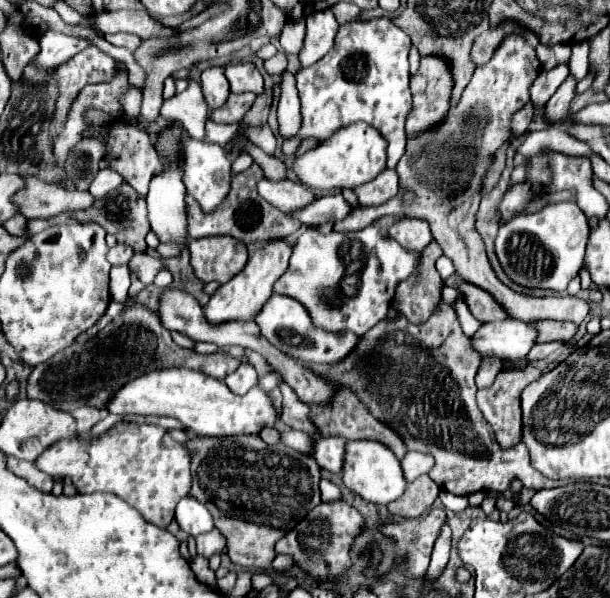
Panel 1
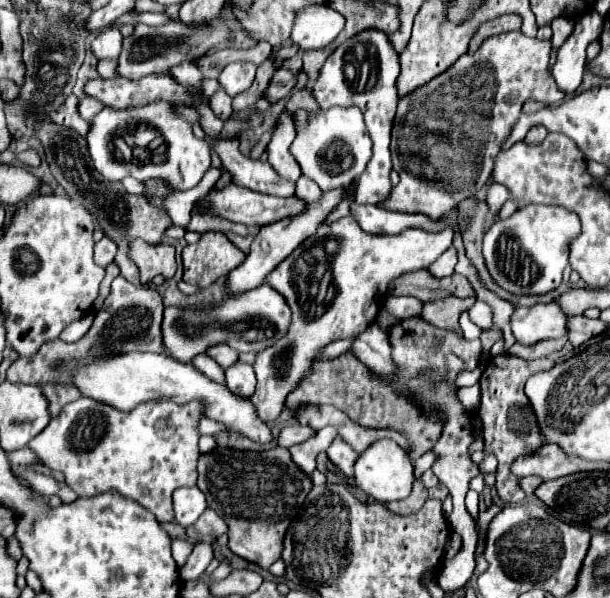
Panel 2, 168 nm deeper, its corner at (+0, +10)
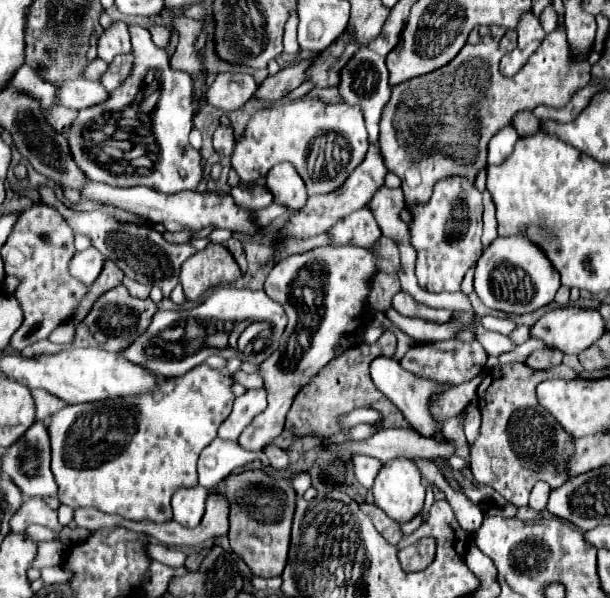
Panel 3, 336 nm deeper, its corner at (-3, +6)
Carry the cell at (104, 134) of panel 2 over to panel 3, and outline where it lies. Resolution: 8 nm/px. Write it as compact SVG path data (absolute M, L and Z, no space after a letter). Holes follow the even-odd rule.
M136 25L129 31L135 57L133 74L139 72L145 76L129 76L125 84L111 94L107 104L79 110L79 116L69 130L75 162L89 180L109 186L147 186L161 194L195 190L203 180L203 168L199 150L185 142L189 120L193 120L191 76L183 70L173 70L165 62L165 52L154 44L148 30ZM145 86L147 102L143 98ZM129 106L131 120L125 116ZM123 138L129 138L129 150L123 148Z

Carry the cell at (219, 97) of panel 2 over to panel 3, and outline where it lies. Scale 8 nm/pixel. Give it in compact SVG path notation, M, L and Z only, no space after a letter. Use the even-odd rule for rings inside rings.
M219 124L219 128L213 134L213 146L219 154L231 154L235 148L235 136L231 124Z

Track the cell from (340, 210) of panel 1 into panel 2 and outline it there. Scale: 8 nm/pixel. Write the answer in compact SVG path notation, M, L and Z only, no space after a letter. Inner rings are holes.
M228 184L224 188L212 188L202 200L200 200L200 208L198 214L210 214L210 216L218 216L230 222L238 222L238 224L246 224L246 226L266 226L272 222L278 222L282 218L290 218L296 216L304 210L306 202L298 200L296 196L288 196L288 198L278 198L278 196L268 196L268 194L258 194L252 192L248 188L242 186L234 186Z

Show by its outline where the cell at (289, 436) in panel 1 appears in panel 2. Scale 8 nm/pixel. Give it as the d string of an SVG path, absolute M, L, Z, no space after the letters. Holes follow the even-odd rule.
M322 428L318 432L316 438L310 438L302 444L296 444L290 448L290 454L292 454L292 462L304 472L304 474L312 474L314 468L316 468L316 454L320 450L326 450L328 444L332 444L332 440L338 436L336 428Z

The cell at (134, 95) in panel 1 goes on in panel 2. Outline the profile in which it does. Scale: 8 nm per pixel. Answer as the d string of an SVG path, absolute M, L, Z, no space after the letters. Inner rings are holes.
M100 60L98 62L98 74L102 76L102 78L114 78L116 76L116 62L114 60Z

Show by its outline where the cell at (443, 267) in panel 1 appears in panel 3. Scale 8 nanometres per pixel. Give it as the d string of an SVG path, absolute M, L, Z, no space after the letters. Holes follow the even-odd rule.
M441 180L427 204L411 208L411 244L417 248L417 278L429 292L459 292L467 268L481 256L483 202L481 192L467 180Z

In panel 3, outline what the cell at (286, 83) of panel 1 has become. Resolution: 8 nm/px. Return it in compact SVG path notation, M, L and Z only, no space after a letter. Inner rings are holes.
M289 162L277 164L275 168L269 170L267 174L267 188L273 192L275 202L287 204L293 210L303 208L307 202L307 190L303 180L299 178L299 172L291 168Z

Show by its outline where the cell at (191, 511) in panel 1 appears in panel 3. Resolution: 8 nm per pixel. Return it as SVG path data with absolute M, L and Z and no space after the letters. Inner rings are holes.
M203 486L179 488L171 500L173 520L187 528L195 528L205 512L205 500L207 500L207 488Z

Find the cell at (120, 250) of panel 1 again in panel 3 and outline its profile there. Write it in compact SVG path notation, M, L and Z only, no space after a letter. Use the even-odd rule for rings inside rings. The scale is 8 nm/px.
M91 246L75 254L75 260L71 262L71 272L75 272L75 276L79 276L79 280L83 280L85 284L93 284L99 278L103 264L105 264L105 256Z

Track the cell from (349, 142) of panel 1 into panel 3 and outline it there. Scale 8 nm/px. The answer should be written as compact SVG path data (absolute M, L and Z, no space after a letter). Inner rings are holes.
M293 100L259 110L235 146L231 164L241 182L249 184L265 176L275 164L291 162L303 178L309 196L337 190L367 154L367 130L363 112L349 104L325 104L321 100Z

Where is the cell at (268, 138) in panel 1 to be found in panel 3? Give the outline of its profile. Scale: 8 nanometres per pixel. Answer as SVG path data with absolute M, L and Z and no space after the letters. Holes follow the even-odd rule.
M87 78L67 80L59 88L59 104L75 110L91 108L109 100L109 92L103 88L101 82L91 82Z

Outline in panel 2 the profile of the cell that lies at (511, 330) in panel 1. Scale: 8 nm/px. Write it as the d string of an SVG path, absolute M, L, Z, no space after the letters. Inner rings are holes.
M556 302L516 308L512 314L512 332L520 344L564 338L568 332L568 316Z

